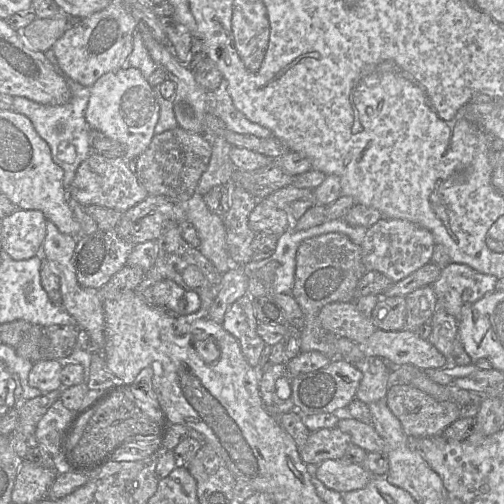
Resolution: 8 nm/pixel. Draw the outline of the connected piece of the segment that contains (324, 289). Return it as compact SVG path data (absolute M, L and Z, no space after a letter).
M332 232L307 238L301 242L297 249L294 286L291 295L300 305L305 322L301 328L301 352L318 351L332 360L337 358L337 349L334 346L334 334L328 332L319 320L320 310L333 302L354 302L355 290L360 279L365 275L366 269L362 262L361 246L356 245L351 239L342 233Z

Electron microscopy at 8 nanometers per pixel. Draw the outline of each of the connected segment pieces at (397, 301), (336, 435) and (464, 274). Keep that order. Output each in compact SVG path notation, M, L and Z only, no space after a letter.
M402 296L381 297L375 306L371 319L377 329L402 331L406 328L406 298Z
M337 427L322 428L310 433L299 455L305 464L319 465L328 459L342 459L351 444L349 434Z
M451 262L442 270L432 287L438 307L459 321L476 301L495 291L497 280L493 275Z

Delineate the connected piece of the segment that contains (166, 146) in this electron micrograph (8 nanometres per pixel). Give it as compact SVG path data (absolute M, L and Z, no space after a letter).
M178 126L155 134L146 150L131 162L131 169L148 195L165 195L188 201L195 193L199 180L207 169L211 152L211 143L206 136L189 132Z

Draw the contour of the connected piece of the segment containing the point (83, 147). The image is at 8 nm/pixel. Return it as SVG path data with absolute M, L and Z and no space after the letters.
M64 75L64 79L72 93L71 99L67 103L57 106L44 105L25 97L13 96L12 109L30 119L35 130L50 146L54 162L64 169L63 186L65 189L65 199L69 204L69 188L75 178L79 165L92 152L94 133L85 118L91 90L68 78L67 75Z

